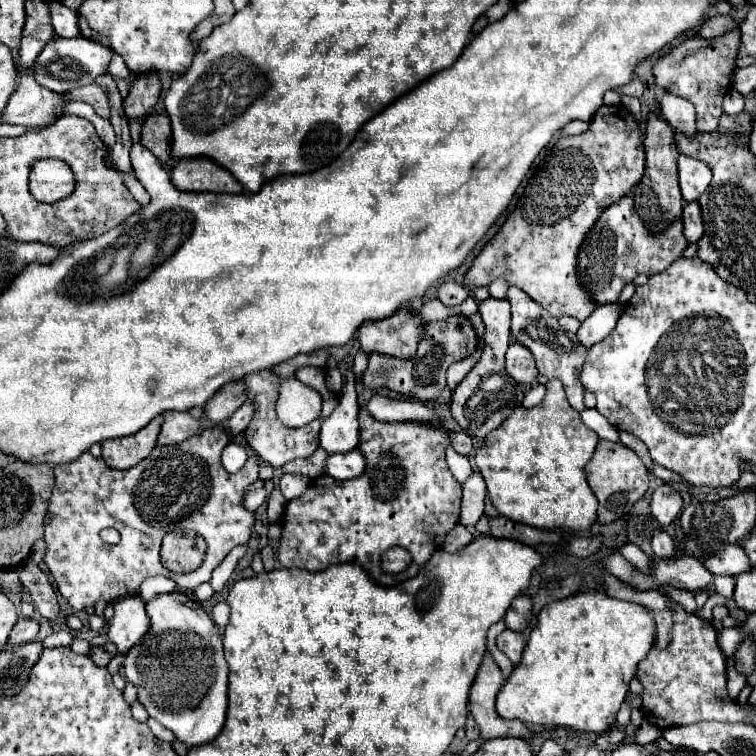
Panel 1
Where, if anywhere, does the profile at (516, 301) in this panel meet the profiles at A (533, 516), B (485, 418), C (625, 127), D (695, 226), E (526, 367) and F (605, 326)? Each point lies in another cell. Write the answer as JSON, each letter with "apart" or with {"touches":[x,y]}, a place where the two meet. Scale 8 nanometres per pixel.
{"A":{"touches":[565,393]},"B":{"touches":[509,329]},"C":{"touches":[536,301]},"D":"apart","E":{"touches":[530,354]},"F":{"touches":[580,342]}}

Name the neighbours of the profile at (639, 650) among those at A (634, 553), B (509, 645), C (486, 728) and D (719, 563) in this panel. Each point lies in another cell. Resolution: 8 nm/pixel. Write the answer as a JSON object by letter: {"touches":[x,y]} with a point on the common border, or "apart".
{"A":"apart","B":{"touches":[523,650]},"C":{"touches":[503,716]},"D":"apart"}

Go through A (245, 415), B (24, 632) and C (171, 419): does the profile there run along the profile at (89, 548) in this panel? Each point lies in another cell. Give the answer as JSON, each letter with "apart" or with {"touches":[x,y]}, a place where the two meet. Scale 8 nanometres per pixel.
{"A":{"touches":[228,431]},"B":"apart","C":{"touches":[179,442]}}

